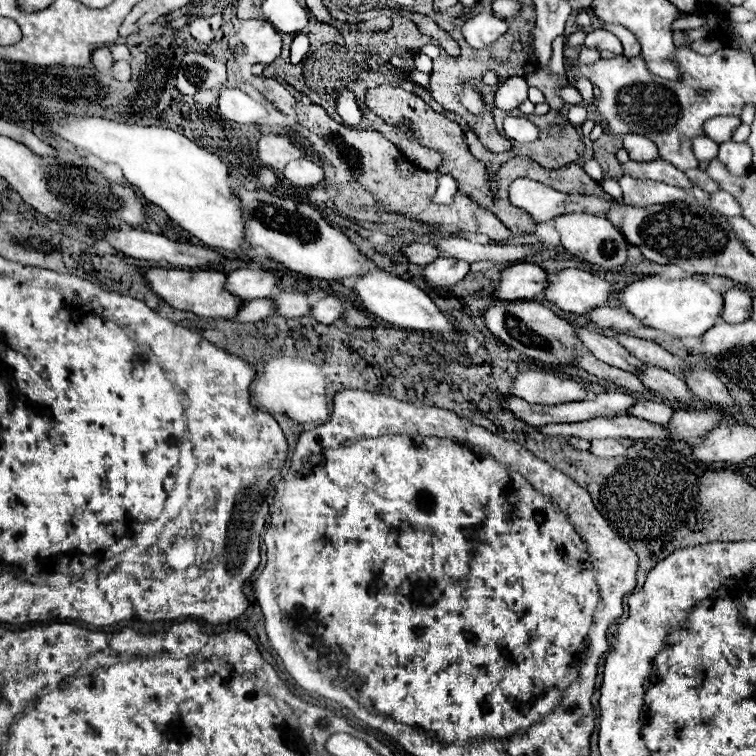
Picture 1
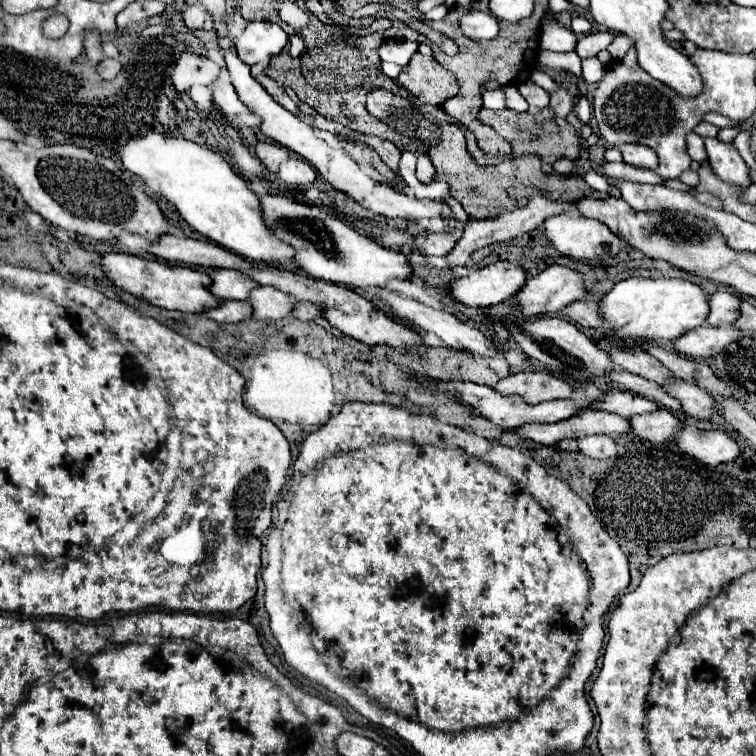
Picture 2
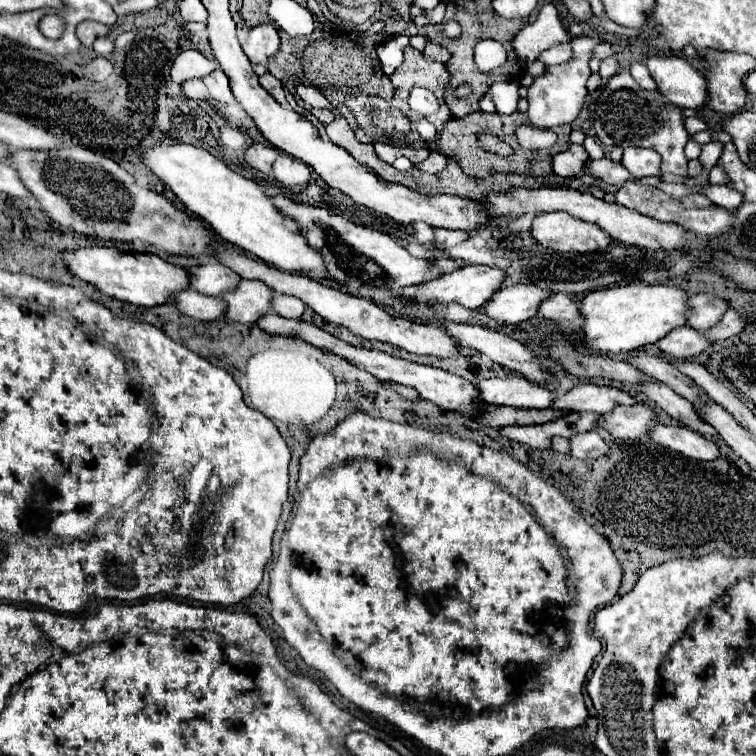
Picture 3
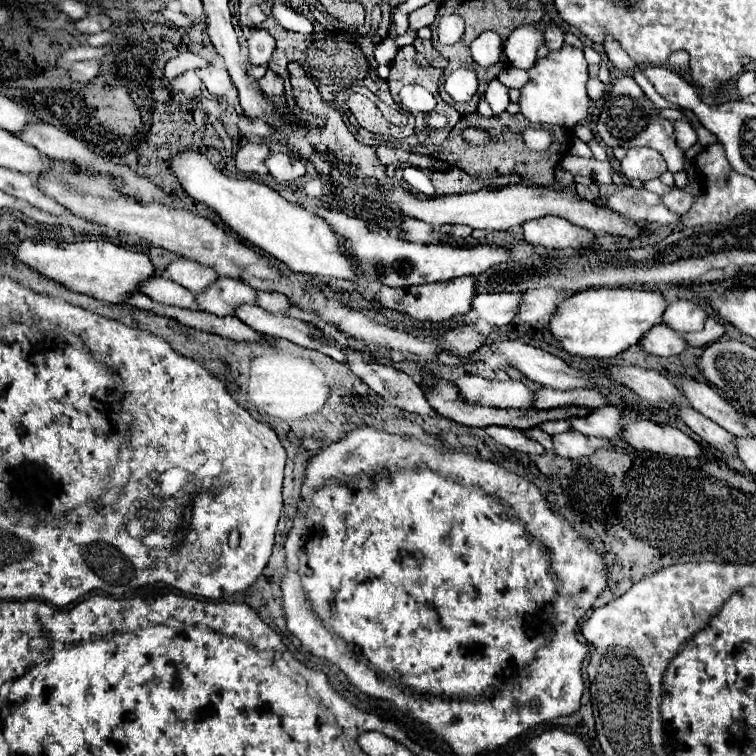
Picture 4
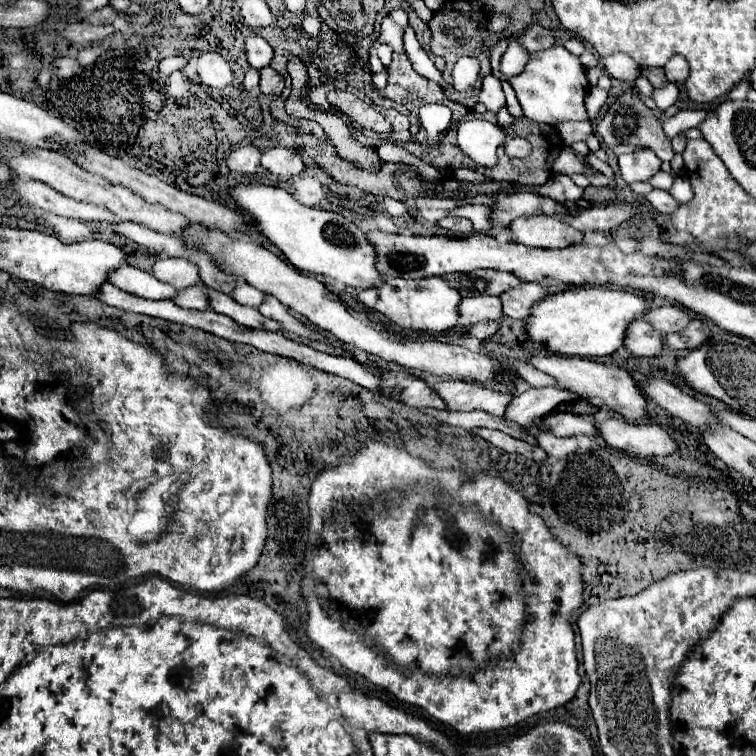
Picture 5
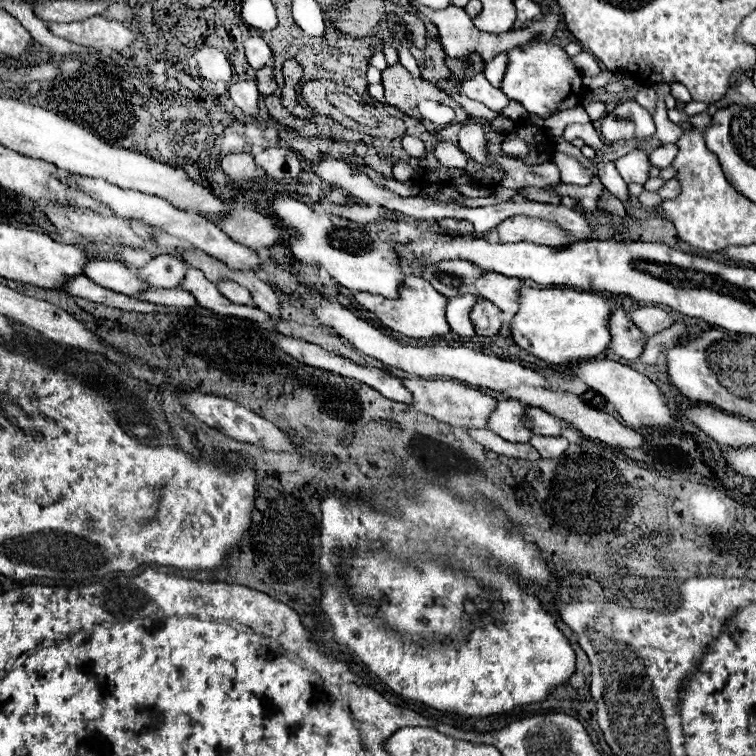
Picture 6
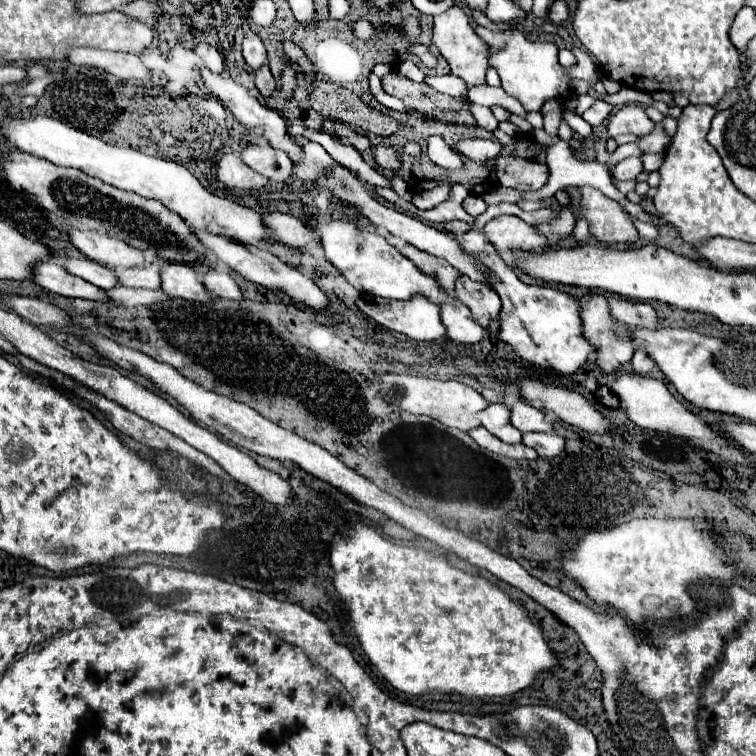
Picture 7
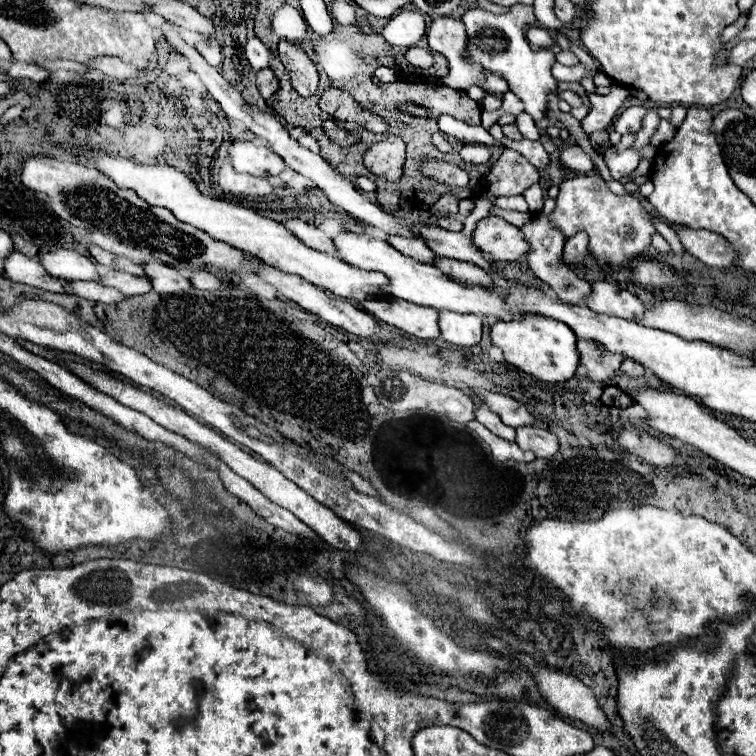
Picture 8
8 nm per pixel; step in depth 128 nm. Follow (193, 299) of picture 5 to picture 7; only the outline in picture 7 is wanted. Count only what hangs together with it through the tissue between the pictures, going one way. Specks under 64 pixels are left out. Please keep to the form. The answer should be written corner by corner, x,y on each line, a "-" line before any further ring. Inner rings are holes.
112,288
110,292
106,292
112,300
114,306
138,306
138,304
156,304
156,302
166,302
172,300
172,296
168,296
162,290
146,290
146,288

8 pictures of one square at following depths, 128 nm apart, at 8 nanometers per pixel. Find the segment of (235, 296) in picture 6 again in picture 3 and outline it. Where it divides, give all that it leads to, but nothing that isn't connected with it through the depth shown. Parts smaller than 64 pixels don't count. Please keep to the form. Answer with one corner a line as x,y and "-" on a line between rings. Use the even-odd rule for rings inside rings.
274,294
274,314
280,314
284,318
296,318
300,320
300,316
304,314
306,306
296,300
296,296
286,296
286,294

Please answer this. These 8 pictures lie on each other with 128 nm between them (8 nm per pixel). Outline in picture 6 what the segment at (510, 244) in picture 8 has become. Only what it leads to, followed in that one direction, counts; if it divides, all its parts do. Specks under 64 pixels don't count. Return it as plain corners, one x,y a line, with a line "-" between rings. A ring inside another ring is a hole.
510,216
502,224
498,224
500,242
532,242
544,246
568,246
572,236
560,228
556,222
540,220
532,216

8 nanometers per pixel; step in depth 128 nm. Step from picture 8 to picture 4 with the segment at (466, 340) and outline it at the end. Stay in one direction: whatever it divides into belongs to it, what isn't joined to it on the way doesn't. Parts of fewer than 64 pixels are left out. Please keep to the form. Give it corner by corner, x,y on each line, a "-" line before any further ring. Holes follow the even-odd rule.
500,292
500,294
478,294
472,300
472,310
480,320
492,326
506,326
514,320
522,304
522,292

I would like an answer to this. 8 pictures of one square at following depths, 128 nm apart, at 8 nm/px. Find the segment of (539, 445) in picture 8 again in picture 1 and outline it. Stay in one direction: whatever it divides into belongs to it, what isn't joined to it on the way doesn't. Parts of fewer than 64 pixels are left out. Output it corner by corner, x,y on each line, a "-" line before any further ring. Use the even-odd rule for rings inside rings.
592,440
590,442
590,452
594,456
602,456
602,458
616,458
616,456
624,456
626,454
626,448
618,442
618,440

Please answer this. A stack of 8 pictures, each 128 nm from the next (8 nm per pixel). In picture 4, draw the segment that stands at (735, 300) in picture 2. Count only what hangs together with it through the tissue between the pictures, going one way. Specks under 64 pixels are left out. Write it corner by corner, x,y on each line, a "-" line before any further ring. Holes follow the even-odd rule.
694,300
672,302
670,308
666,308
666,312
664,312
666,326
674,328
676,332
682,332
682,334
704,328
706,318
708,318
708,312

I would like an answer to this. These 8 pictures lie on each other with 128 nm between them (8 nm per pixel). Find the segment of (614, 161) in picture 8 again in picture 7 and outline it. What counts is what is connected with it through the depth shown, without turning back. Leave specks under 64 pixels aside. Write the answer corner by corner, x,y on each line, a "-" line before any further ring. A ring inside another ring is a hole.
630,156
626,160
622,160
616,168
614,168
614,178
616,180
636,180
636,176
642,172
642,160
640,156

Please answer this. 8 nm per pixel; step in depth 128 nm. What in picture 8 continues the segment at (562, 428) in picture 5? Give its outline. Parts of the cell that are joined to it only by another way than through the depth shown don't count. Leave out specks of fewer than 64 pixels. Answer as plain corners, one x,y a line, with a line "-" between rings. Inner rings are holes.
478,390
478,396
484,398
486,406
492,412
498,412
502,422
508,426
518,428
518,426
534,426
536,424
536,418
528,412
528,408
510,396
494,394
494,392
486,392
486,390

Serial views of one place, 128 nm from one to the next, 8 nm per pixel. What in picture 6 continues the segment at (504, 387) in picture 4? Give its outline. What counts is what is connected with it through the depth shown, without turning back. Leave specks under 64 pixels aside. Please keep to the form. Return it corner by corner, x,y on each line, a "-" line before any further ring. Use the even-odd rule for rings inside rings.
404,380
406,388
412,392
414,396
414,408
430,414
434,418
438,418
440,422
458,426
458,428
486,428
486,420
490,418
490,414
496,410
498,400
474,390
470,386
464,386
462,382
454,382
454,380
-
446,384
454,384
454,386
446,386

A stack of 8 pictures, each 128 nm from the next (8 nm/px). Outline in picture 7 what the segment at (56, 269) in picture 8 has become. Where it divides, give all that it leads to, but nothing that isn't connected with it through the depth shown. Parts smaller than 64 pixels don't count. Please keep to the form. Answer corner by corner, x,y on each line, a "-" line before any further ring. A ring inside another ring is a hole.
66,258
66,260
62,260
62,266
70,274
74,274
74,276
78,276
78,278
82,278
82,280
86,280
86,282
102,288
102,290
110,290
110,288
118,286
116,272
102,266
102,264
98,264
98,262
94,262
94,260

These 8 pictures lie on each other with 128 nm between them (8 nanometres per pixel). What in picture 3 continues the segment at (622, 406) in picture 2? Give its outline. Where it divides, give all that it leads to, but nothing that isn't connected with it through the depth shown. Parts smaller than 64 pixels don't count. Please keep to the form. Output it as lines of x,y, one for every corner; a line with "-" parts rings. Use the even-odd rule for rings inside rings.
580,384
580,386
574,386
570,392
566,392
564,396
558,396
552,408
606,414
606,412
612,412
616,406
636,406
636,404
638,402
630,394
618,388

